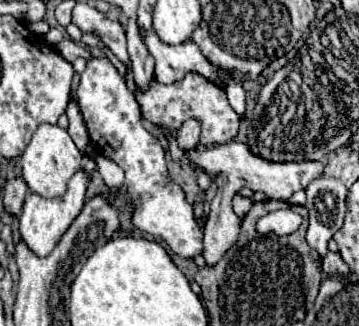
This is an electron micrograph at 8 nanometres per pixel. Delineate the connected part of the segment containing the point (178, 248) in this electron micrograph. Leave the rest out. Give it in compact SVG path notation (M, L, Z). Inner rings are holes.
M107 57L87 61L87 69L81 73L77 87L77 101L95 149L125 171L127 195L135 209L131 223L155 239L165 241L181 257L191 259L199 255L203 249L203 231L193 217L193 207L187 203L183 189L169 179L163 145L145 131L133 93Z

